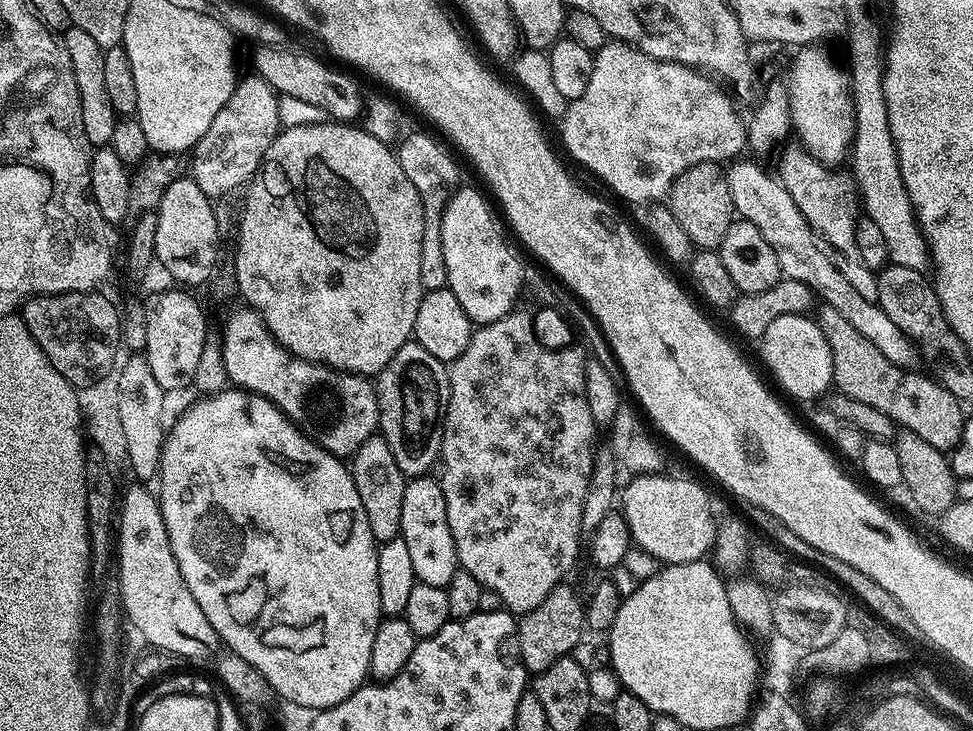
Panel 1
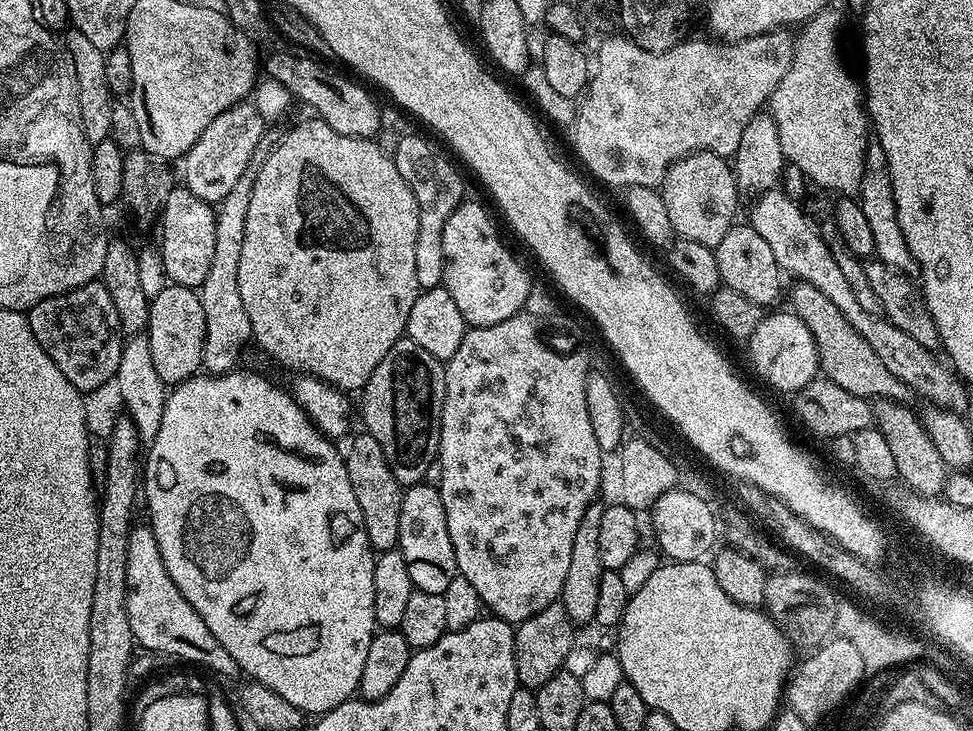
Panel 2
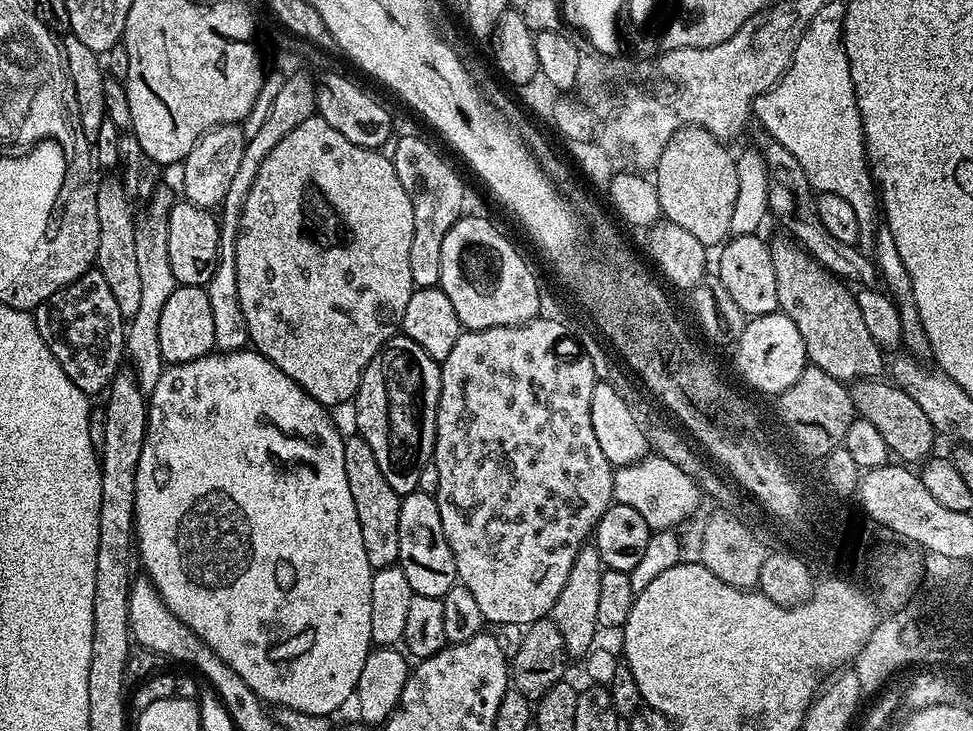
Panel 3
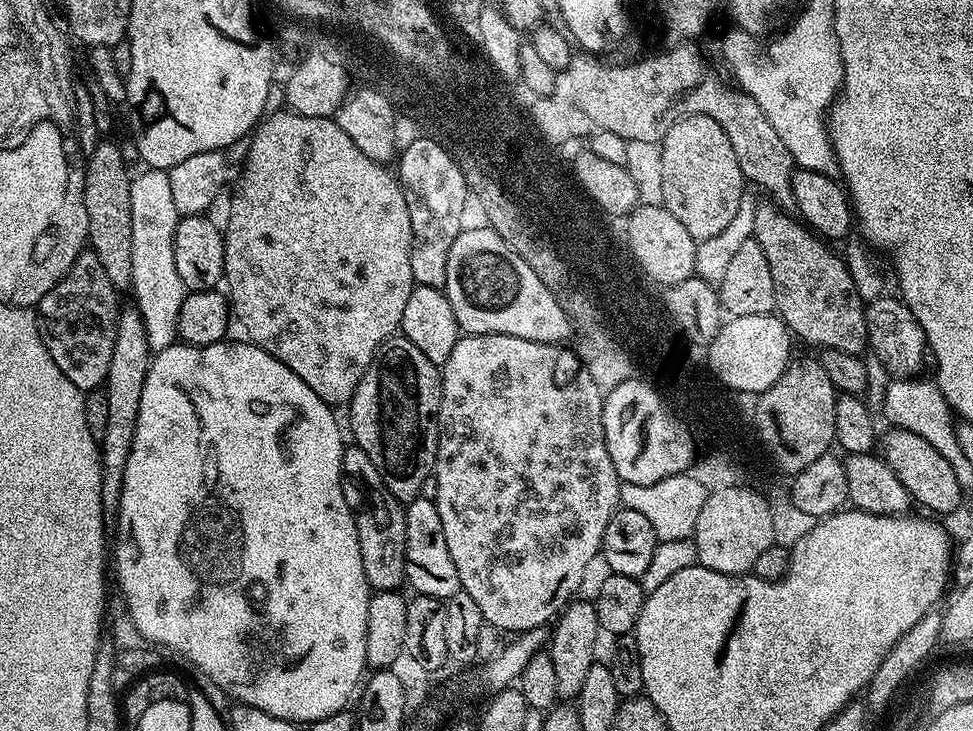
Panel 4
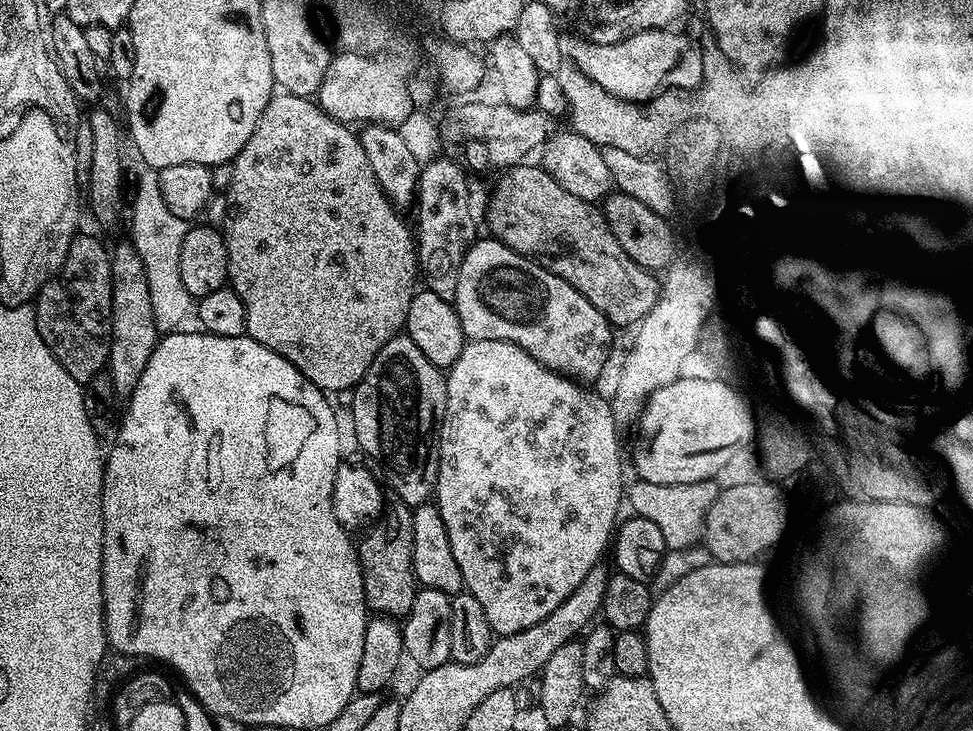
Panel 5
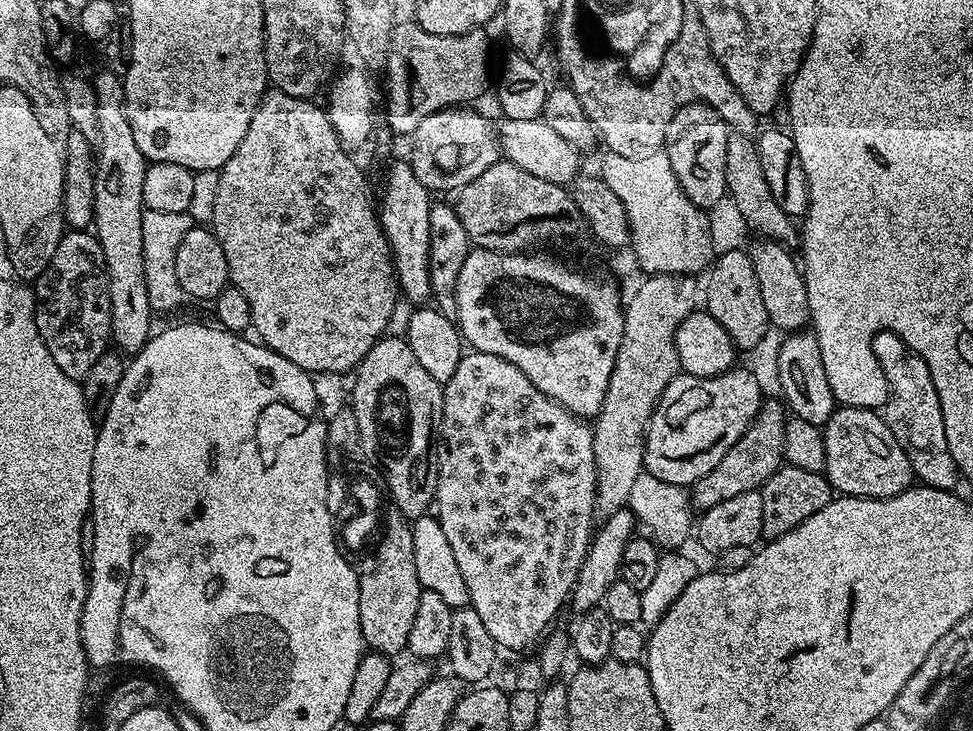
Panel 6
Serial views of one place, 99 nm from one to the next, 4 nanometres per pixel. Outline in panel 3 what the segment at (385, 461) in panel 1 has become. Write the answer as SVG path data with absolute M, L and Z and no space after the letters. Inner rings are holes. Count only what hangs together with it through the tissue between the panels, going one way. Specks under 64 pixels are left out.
M359 434L349 435L344 441L344 457L346 458L346 482L350 486L350 495L354 497L354 506L358 510L358 522L362 526L362 542L366 546L366 558L370 558L370 566L391 568L400 559L398 550L398 514L402 497L386 482L382 469L378 467L378 458L374 458L374 450L370 450L370 442Z

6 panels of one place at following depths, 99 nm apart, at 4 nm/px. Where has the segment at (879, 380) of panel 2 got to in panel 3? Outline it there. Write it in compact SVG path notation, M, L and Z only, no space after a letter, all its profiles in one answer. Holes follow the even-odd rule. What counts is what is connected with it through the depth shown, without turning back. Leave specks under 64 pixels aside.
M791 239L772 240L770 247L774 258L774 278L778 278L778 309L784 313L794 326L798 326L798 334L802 334L802 342L806 346L808 364L821 368L830 378L841 382L871 380L885 371L886 356L880 344L870 338L870 330L866 330L866 322L862 322L862 310L858 310L858 302L853 289L845 281L828 272L809 252L805 252L799 244Z

